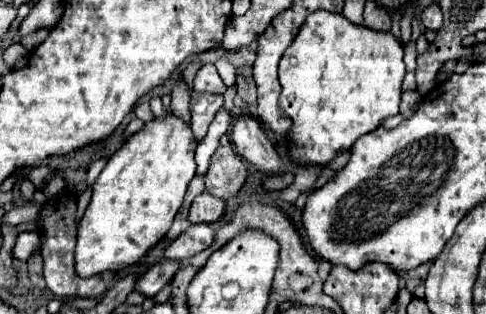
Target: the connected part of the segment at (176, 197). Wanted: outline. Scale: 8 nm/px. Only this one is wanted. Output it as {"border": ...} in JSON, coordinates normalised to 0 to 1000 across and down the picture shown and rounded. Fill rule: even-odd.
{"border":[[[344,366],[344,379],[315,379],[298,398],[294,417],[278,424],[261,455],[228,494],[216,538],[191,583],[183,659],[163,704],[158,723],[158,780],[154,780],[154,869],[163,882],[191,882],[216,863],[257,863],[270,844],[286,838],[311,787],[319,787],[348,736],[372,646],[381,627],[381,602],[389,576],[401,564],[401,475],[405,455],[397,443],[393,404],[360,366]]]}

